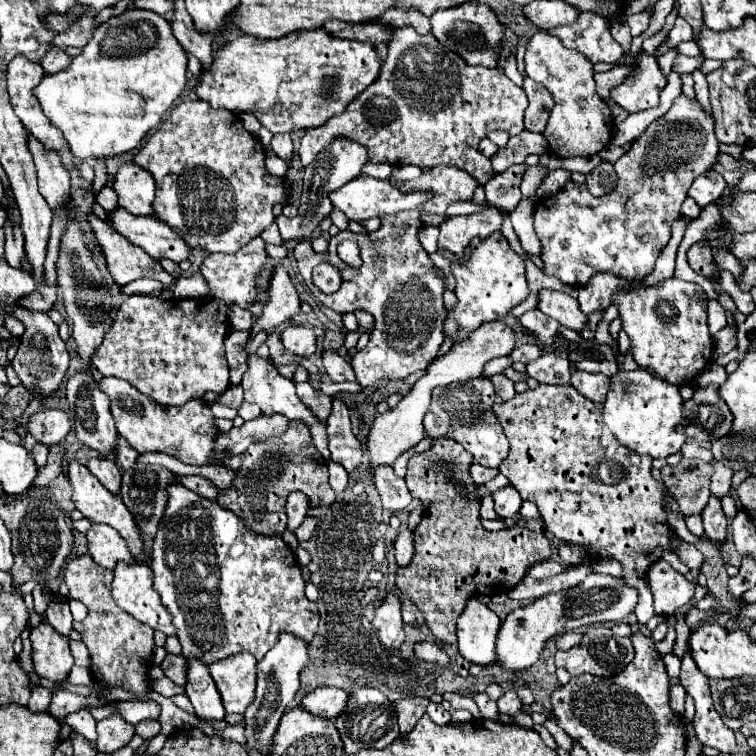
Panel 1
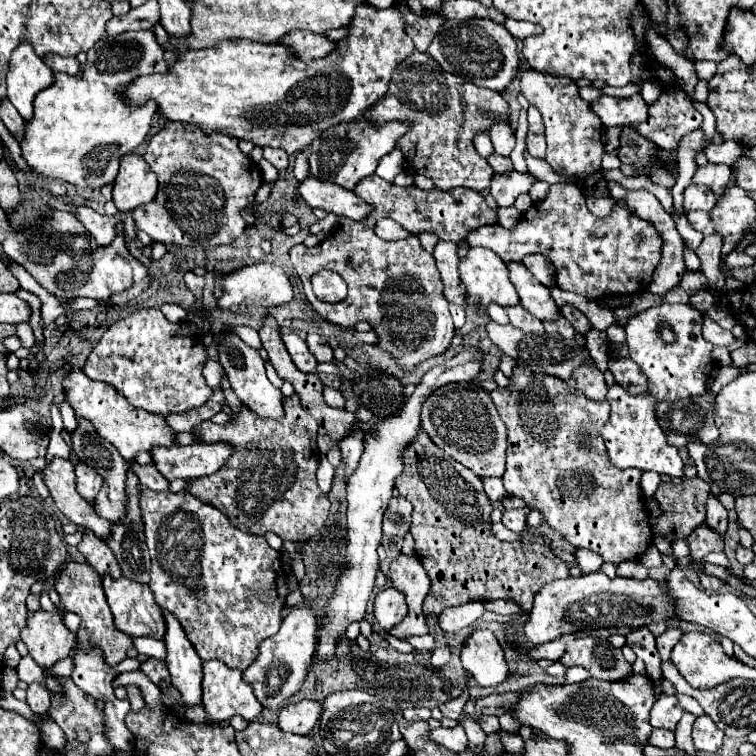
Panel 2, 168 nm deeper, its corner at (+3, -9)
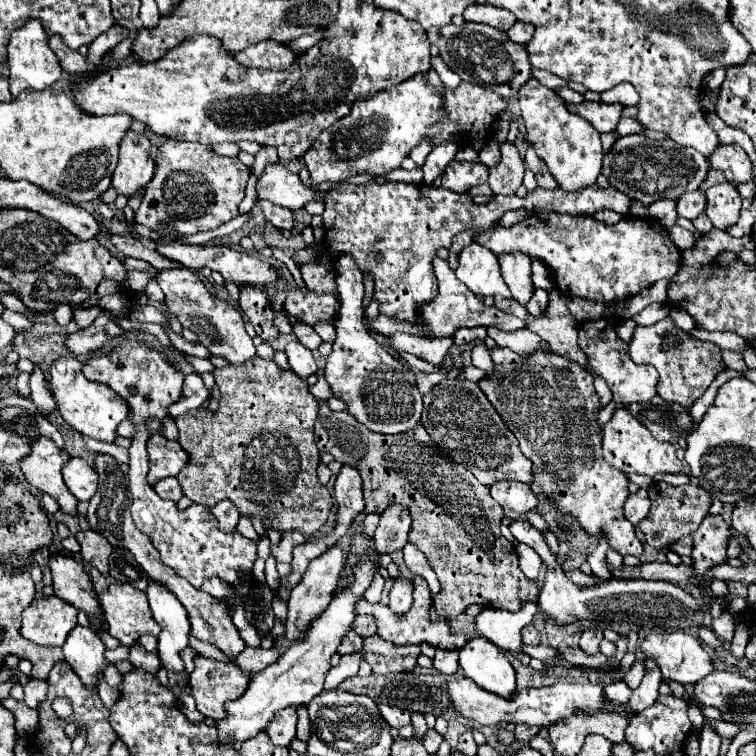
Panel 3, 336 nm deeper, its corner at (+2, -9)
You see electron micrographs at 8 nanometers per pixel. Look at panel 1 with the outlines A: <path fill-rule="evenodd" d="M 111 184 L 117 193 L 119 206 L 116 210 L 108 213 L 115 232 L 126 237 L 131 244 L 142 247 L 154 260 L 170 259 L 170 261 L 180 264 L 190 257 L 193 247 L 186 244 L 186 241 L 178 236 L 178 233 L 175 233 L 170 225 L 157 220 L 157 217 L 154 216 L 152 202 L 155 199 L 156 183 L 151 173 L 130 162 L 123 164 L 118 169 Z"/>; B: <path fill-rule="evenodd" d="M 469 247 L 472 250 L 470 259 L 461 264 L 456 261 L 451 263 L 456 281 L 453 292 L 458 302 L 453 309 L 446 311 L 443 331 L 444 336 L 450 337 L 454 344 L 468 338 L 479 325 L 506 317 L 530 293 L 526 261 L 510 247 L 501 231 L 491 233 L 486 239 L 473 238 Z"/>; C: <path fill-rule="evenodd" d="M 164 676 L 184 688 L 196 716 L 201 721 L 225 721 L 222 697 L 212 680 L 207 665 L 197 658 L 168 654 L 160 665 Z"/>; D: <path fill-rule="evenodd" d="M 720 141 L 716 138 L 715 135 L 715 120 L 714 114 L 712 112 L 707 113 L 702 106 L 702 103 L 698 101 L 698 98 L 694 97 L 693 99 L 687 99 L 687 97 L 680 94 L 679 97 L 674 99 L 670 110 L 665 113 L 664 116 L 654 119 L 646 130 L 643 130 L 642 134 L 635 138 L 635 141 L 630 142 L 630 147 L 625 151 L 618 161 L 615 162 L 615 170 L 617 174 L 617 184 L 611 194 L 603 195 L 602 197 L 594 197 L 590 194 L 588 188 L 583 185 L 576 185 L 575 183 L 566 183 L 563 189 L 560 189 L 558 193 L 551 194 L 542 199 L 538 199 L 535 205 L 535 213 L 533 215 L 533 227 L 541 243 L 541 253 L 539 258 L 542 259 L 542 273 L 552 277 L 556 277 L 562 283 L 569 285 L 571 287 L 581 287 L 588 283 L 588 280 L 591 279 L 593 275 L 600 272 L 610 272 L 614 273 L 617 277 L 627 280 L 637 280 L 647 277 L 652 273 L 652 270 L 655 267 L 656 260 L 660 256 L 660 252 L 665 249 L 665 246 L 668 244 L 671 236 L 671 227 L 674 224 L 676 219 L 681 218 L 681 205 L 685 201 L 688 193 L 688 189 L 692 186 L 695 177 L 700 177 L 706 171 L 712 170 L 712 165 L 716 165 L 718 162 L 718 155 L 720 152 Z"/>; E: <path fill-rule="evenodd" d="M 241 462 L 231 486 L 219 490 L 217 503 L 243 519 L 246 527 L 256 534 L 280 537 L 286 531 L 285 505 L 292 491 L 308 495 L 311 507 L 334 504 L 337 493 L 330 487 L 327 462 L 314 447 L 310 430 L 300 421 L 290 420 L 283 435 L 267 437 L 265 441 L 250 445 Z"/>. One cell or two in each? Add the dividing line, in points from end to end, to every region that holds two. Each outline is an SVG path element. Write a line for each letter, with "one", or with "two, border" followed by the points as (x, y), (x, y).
A: two, border (119, 207), (122, 206), (127, 211), (136, 215), (151, 214), (153, 216)
B: one
C: two, border (187, 659), (186, 682), (183, 687)
D: one
E: one

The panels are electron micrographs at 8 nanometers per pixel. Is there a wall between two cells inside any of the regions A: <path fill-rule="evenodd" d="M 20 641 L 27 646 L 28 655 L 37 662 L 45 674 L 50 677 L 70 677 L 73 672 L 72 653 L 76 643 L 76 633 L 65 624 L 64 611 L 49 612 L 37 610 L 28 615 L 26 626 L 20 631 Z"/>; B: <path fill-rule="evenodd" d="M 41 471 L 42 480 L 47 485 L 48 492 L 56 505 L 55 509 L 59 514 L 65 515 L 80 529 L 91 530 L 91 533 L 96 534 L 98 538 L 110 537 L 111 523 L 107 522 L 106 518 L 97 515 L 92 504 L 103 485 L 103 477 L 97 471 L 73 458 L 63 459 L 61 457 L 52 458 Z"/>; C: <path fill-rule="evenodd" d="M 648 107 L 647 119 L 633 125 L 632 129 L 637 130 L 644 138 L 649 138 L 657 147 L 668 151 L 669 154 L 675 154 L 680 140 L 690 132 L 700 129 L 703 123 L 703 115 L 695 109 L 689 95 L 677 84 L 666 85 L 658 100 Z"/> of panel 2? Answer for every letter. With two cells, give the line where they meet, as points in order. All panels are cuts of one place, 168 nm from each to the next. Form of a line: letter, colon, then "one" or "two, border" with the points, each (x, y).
A: two, border (70, 656), (58, 661), (51, 668), (44, 669)
B: two, border (75, 460), (73, 463), (75, 488), (83, 497), (91, 502)
C: one

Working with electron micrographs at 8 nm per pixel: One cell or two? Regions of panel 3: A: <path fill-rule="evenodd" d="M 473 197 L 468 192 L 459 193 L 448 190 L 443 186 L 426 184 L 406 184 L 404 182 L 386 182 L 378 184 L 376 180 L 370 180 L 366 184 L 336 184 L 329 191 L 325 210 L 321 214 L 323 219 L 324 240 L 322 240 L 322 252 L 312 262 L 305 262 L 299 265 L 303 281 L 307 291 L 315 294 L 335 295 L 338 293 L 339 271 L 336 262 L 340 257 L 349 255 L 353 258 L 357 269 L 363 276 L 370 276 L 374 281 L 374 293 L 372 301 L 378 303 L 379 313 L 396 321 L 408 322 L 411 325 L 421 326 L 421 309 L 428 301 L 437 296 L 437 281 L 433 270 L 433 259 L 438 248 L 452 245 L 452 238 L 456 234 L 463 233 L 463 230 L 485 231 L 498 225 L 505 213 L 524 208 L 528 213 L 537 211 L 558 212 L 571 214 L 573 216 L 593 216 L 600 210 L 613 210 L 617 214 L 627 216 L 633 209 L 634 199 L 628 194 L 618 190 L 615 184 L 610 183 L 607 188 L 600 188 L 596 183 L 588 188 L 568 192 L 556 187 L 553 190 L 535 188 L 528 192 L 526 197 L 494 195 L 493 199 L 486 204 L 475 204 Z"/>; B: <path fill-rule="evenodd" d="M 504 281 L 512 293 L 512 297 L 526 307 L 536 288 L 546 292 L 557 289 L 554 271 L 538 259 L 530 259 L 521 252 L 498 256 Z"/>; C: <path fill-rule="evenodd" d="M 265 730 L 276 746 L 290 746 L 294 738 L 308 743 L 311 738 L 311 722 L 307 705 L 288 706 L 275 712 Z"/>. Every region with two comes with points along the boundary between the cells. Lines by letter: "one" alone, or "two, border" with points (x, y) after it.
A: one
B: two, border (532, 259), (530, 272), (531, 279), (536, 287)
C: two, border (298, 707), (296, 711), (295, 737)

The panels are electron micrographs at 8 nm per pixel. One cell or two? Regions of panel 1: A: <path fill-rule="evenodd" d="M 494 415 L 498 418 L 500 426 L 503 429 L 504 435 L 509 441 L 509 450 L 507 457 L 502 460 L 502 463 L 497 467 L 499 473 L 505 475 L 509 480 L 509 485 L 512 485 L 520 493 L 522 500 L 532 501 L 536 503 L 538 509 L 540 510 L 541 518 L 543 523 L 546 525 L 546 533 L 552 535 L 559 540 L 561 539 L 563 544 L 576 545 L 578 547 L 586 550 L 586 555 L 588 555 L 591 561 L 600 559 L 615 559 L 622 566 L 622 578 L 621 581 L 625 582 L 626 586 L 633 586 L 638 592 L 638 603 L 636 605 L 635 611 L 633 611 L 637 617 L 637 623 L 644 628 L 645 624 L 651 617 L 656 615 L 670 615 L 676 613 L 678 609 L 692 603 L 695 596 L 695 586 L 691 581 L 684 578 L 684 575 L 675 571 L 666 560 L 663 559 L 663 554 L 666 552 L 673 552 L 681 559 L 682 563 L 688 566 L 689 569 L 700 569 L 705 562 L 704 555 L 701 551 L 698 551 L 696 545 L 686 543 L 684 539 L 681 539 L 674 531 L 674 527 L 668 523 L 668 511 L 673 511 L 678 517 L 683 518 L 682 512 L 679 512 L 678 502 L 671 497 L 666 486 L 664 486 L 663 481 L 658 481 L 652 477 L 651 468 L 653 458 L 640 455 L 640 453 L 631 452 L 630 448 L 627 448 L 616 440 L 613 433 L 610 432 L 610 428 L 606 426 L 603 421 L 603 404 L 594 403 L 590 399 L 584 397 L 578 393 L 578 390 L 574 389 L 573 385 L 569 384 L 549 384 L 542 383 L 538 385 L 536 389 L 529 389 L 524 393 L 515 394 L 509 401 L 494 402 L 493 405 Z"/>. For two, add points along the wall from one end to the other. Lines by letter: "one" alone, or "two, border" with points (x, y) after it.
A: two, border (662, 559), (660, 558), (647, 570), (648, 587), (652, 595), (652, 606), (655, 612)

